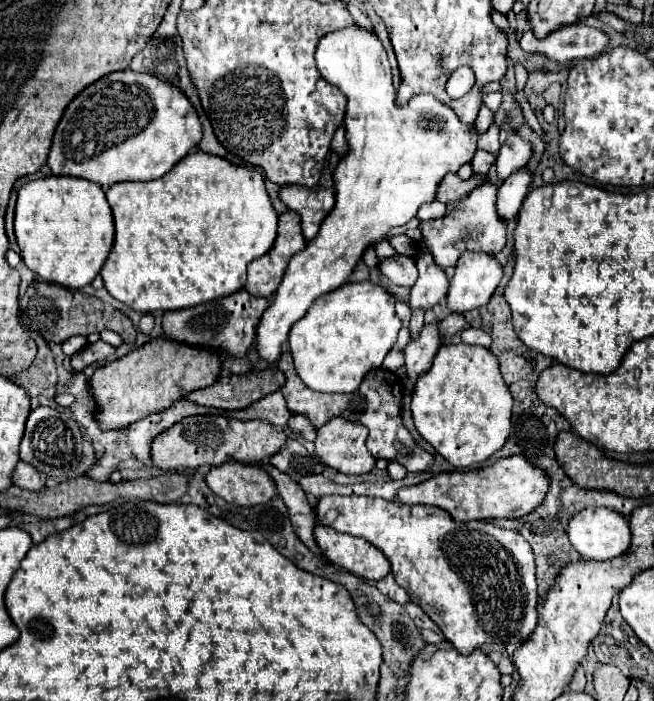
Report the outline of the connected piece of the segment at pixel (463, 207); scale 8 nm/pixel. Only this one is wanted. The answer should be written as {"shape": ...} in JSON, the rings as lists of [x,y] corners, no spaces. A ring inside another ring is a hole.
{"shape":[[[483,181],[465,199],[461,199],[457,207],[451,209],[445,217],[419,223],[419,229],[423,231],[423,243],[419,247],[419,253],[429,251],[435,263],[443,269],[455,267],[463,251],[483,251],[497,255],[505,247],[507,235],[507,221],[497,213],[497,189],[497,185]]]}

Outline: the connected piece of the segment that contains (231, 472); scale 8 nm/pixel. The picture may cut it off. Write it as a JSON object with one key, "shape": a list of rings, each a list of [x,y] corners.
{"shape":[[[225,463],[211,467],[205,481],[215,495],[239,507],[267,503],[277,495],[275,481],[257,465],[253,467],[243,463]]]}

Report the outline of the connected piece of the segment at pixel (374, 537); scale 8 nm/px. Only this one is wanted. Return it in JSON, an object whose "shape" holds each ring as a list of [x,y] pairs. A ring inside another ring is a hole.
{"shape":[[[327,495],[321,497],[317,507],[315,507],[315,515],[321,521],[321,525],[327,525],[335,531],[341,533],[349,533],[355,537],[363,537],[367,541],[371,541],[371,545],[375,545],[377,549],[381,549],[385,553],[385,557],[391,561],[393,567],[393,577],[395,581],[409,593],[411,601],[417,603],[435,623],[437,627],[443,631],[443,635],[447,637],[447,641],[453,643],[453,647],[461,653],[461,655],[471,655],[475,649],[483,647],[483,645],[493,645],[493,643],[503,643],[503,645],[515,645],[515,643],[523,643],[531,637],[535,625],[537,625],[537,583],[535,583],[535,561],[533,561],[533,551],[531,545],[517,533],[505,527],[497,527],[493,523],[487,521],[469,521],[469,523],[455,523],[447,511],[433,507],[433,505],[403,505],[399,501],[387,501],[387,499],[377,499],[377,497],[359,497],[359,495],[351,495],[351,497],[341,497],[341,495]]]}

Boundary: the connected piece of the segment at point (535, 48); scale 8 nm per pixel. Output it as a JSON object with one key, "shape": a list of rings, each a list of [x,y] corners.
{"shape":[[[583,23],[563,25],[543,39],[537,39],[531,29],[527,29],[521,37],[521,47],[527,53],[543,55],[545,59],[555,61],[559,65],[569,63],[573,59],[595,57],[605,49],[607,43],[609,37],[603,31],[587,27]]]}

